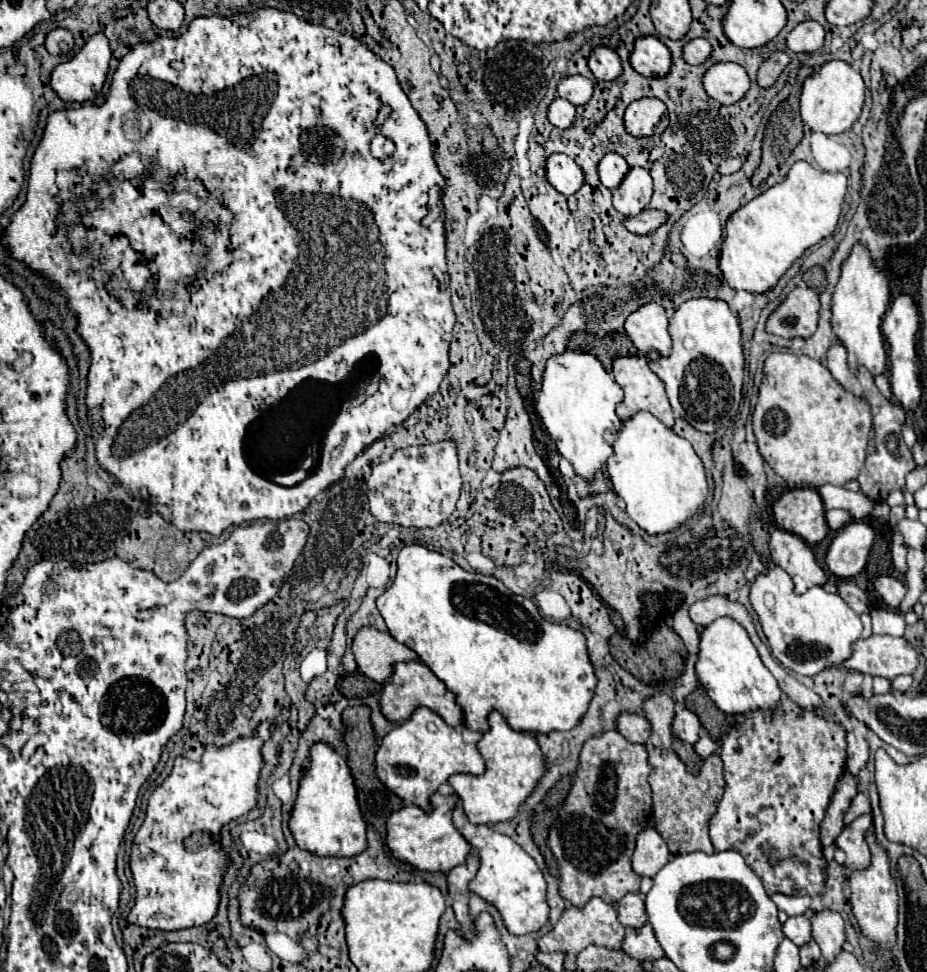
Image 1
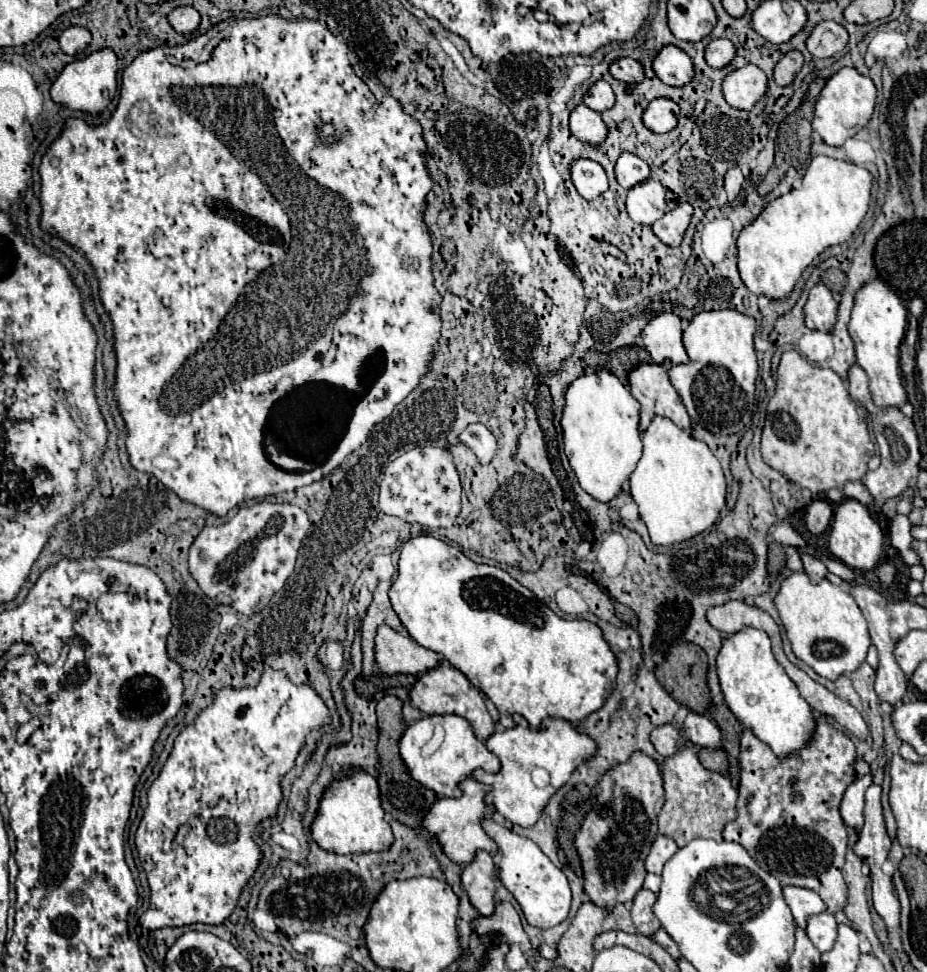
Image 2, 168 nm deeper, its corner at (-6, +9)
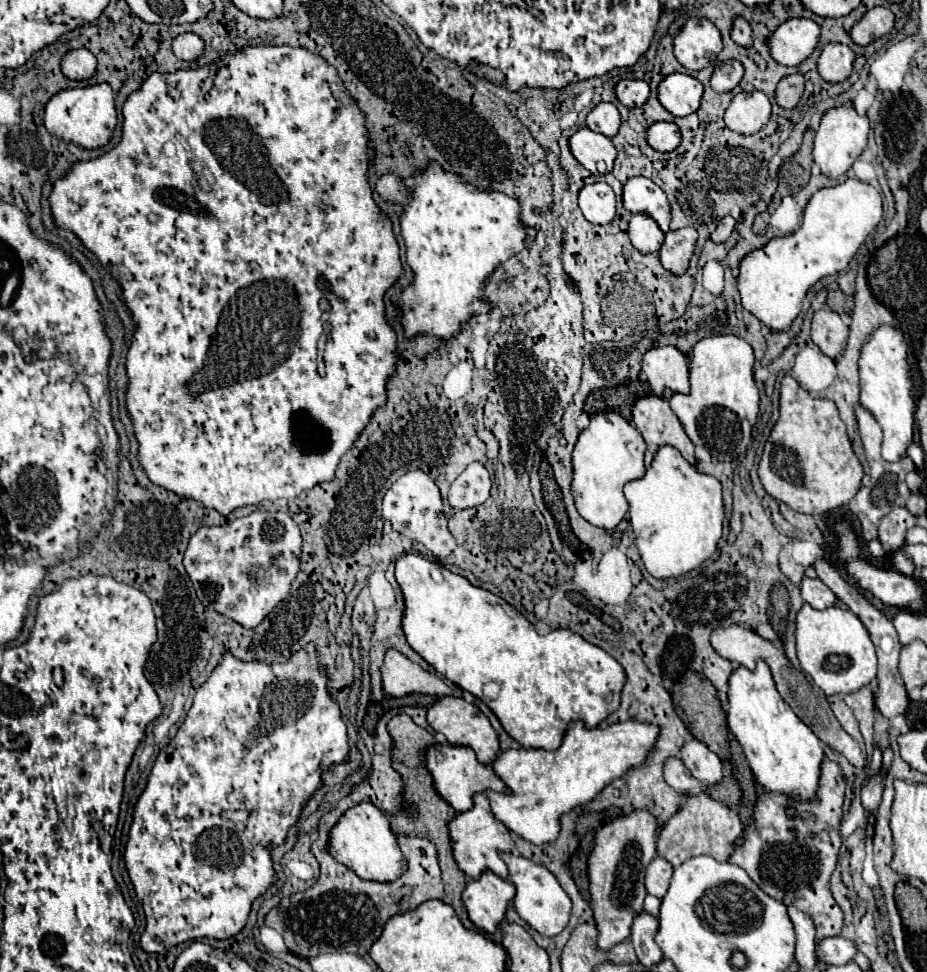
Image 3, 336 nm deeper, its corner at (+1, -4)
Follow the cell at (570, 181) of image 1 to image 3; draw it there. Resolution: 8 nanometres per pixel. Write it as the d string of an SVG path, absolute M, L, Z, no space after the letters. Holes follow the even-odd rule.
M605 182L587 184L579 190L579 208L591 224L607 224L615 216L615 194Z

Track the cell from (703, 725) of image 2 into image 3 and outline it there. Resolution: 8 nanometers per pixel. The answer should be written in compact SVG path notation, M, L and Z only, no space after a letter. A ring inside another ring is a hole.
M695 738L685 742L685 748L681 748L681 760L689 768L691 776L705 784L715 784L723 778L719 756Z

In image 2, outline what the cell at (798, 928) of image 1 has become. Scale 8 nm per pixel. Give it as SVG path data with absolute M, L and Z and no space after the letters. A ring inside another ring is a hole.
M820 913L808 919L808 929L806 929L810 941L824 953L830 951L836 943L838 937L838 923L832 913Z

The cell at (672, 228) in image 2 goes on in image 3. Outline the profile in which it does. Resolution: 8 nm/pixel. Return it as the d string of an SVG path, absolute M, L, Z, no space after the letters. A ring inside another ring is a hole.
M679 228L669 230L665 234L663 246L659 250L659 258L665 270L673 274L683 274L689 266L689 258L693 254L693 246L697 242L697 230L695 228Z

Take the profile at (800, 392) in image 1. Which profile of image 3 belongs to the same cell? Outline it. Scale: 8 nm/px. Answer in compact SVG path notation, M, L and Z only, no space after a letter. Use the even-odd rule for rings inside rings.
M789 374L781 380L779 420L765 442L757 472L773 498L803 514L825 514L849 504L863 478L863 466L833 400L811 396Z

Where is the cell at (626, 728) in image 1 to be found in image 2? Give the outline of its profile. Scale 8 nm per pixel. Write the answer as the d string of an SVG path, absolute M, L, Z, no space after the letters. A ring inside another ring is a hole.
M672 725L656 727L656 731L652 731L652 743L662 757L672 757L680 747L688 745L688 741L682 737L682 733Z

